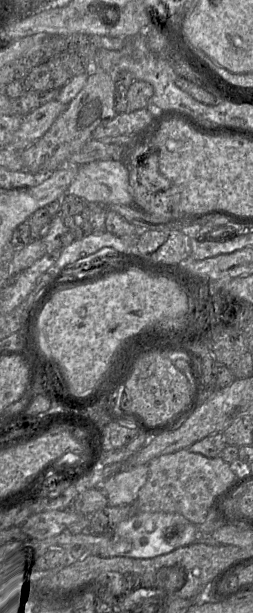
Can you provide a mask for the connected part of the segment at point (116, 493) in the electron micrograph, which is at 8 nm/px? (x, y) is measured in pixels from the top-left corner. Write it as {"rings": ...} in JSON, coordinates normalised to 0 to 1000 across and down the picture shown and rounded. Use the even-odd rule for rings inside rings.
{"rings":[[[585,757],[530,760],[427,778],[399,791],[431,825],[530,824],[553,798],[577,788]]]}

